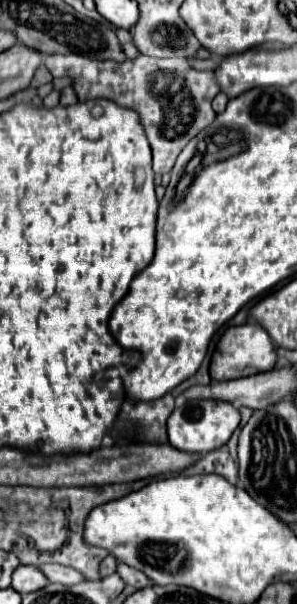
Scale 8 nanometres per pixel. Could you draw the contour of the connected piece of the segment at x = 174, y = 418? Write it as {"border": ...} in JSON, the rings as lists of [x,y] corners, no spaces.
{"border":[[[190,400],[174,408],[168,418],[168,440],[176,450],[188,454],[206,454],[222,448],[240,424],[240,412],[232,404],[212,400]]]}

